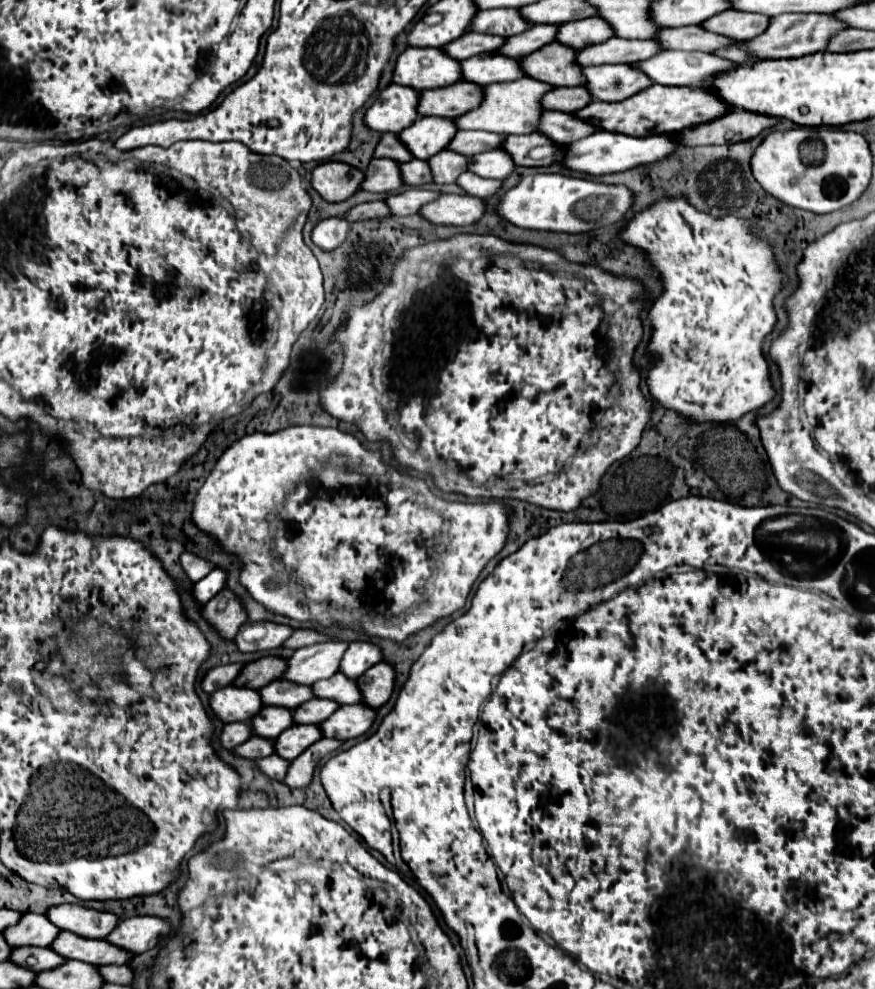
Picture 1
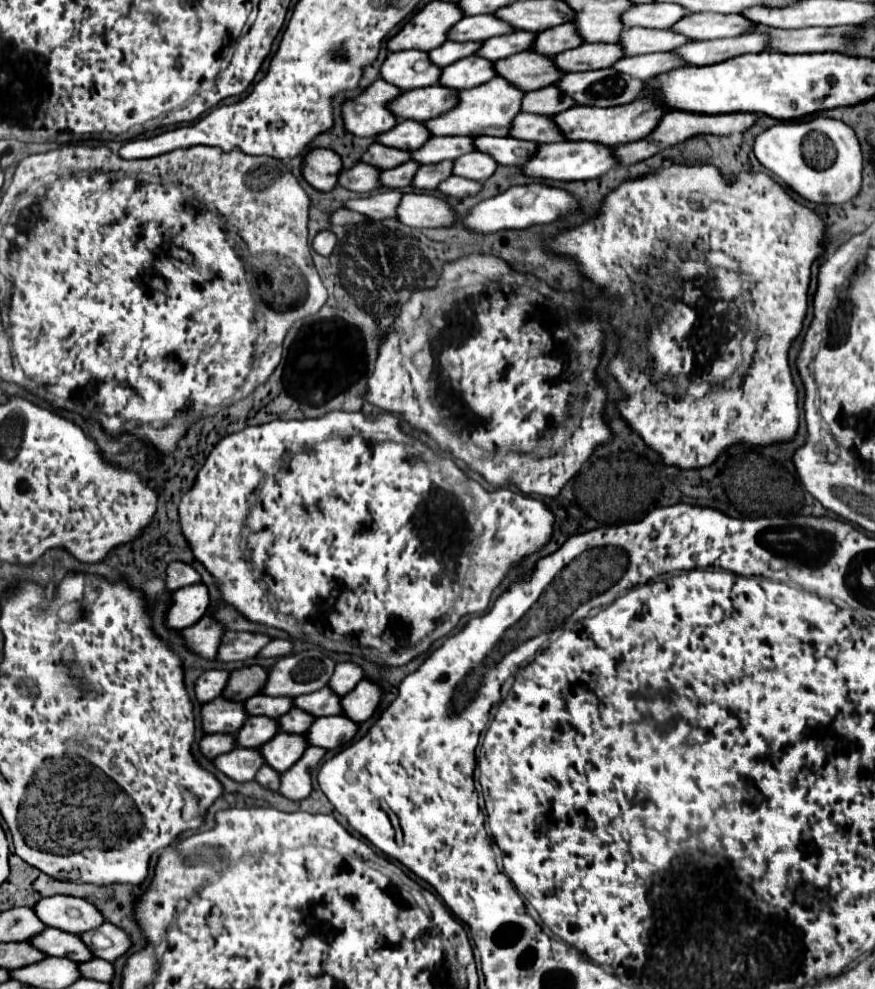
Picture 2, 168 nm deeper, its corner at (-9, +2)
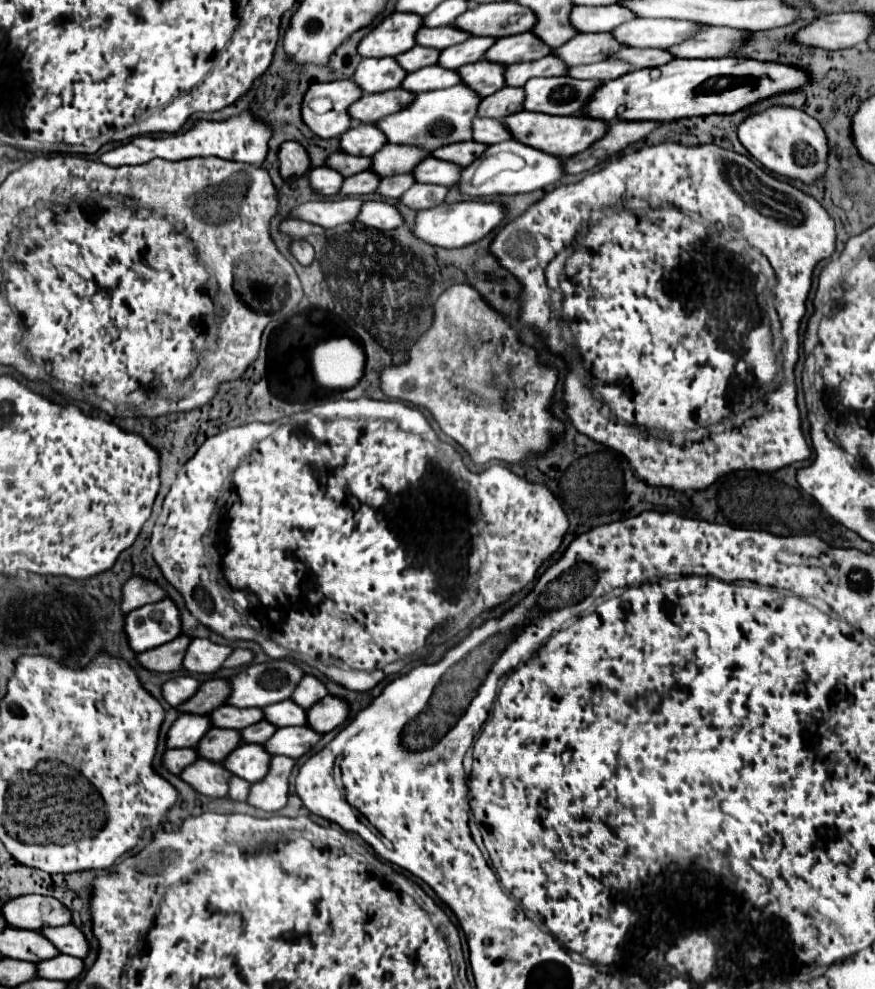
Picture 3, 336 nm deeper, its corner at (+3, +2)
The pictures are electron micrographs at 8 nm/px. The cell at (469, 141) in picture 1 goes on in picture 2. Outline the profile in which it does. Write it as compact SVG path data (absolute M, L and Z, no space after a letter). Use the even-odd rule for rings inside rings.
M433 137L427 139L417 151L411 151L411 161L419 165L429 165L441 163L445 159L453 161L471 151L475 151L471 137Z

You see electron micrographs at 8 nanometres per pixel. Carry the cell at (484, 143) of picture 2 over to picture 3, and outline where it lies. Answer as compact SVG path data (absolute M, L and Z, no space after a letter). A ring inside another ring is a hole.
M469 141L469 143L453 143L449 147L439 147L437 151L433 151L433 155L437 159L443 161L453 161L461 167L467 167L469 163L473 163L473 159L481 157L481 151L485 151L487 145L477 143L477 141Z

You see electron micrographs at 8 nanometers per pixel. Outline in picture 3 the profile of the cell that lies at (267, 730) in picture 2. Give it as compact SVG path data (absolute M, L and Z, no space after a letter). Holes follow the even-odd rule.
M219 727L209 729L209 733L199 741L197 751L201 757L209 761L225 761L233 749L241 745L241 733L239 731L221 731Z

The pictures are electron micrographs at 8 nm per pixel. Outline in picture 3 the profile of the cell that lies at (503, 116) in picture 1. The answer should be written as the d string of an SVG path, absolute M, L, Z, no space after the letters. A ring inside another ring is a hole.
M463 83L441 91L419 93L411 105L407 105L395 115L389 115L377 121L377 127L387 135L389 143L417 145L417 147L435 151L437 147L443 147L449 143L473 139L473 119L477 117L477 107L481 99L483 97L477 95L477 91L469 91L469 87L465 87Z

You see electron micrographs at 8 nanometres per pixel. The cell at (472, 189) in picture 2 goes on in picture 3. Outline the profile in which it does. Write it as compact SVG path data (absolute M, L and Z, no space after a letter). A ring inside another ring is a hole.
M415 183L403 197L401 201L405 205L409 205L411 209L431 209L443 203L445 195L447 195L447 187L443 185L429 185L429 183Z

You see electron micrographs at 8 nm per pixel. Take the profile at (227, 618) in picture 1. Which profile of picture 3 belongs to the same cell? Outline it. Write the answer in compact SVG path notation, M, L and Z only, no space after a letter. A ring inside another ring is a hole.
M179 635L177 639L173 639L165 645L159 645L155 649L145 651L145 653L139 653L137 659L149 671L161 671L161 673L181 671L183 669L183 657L185 657L189 643L191 643L189 635Z

